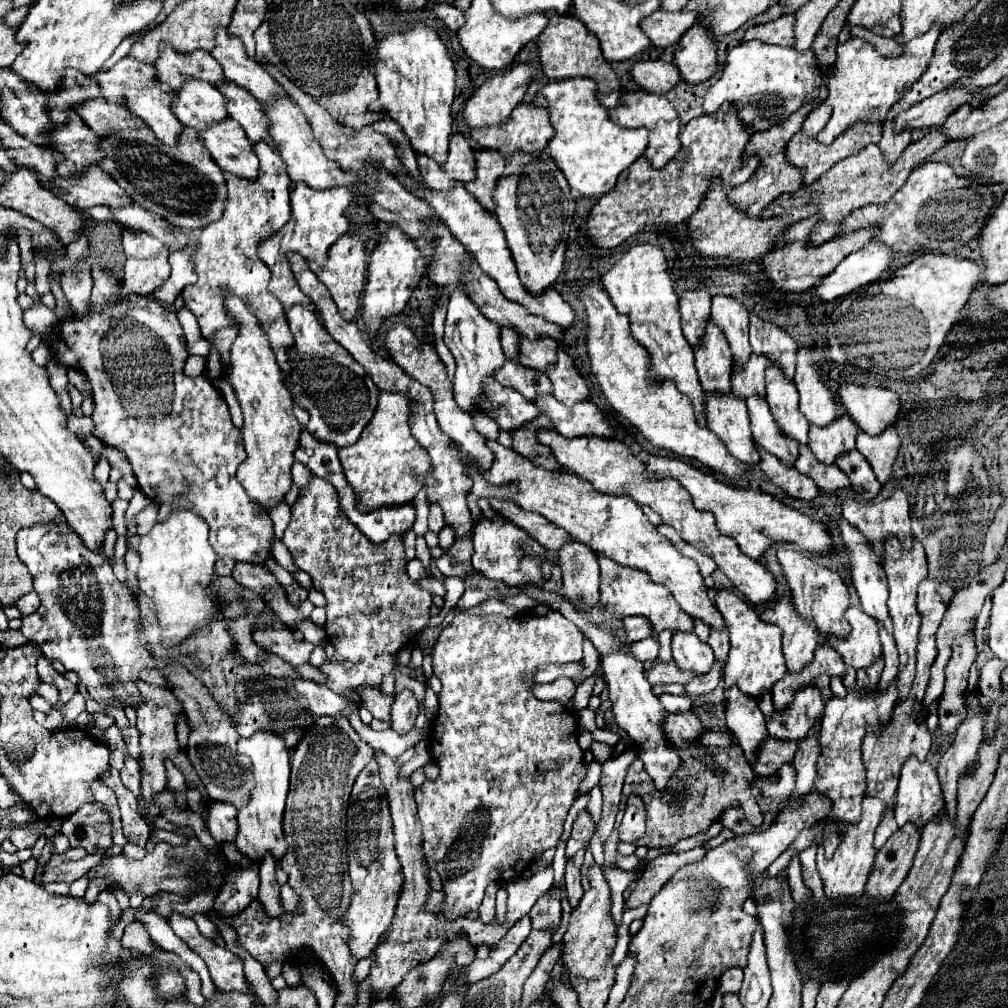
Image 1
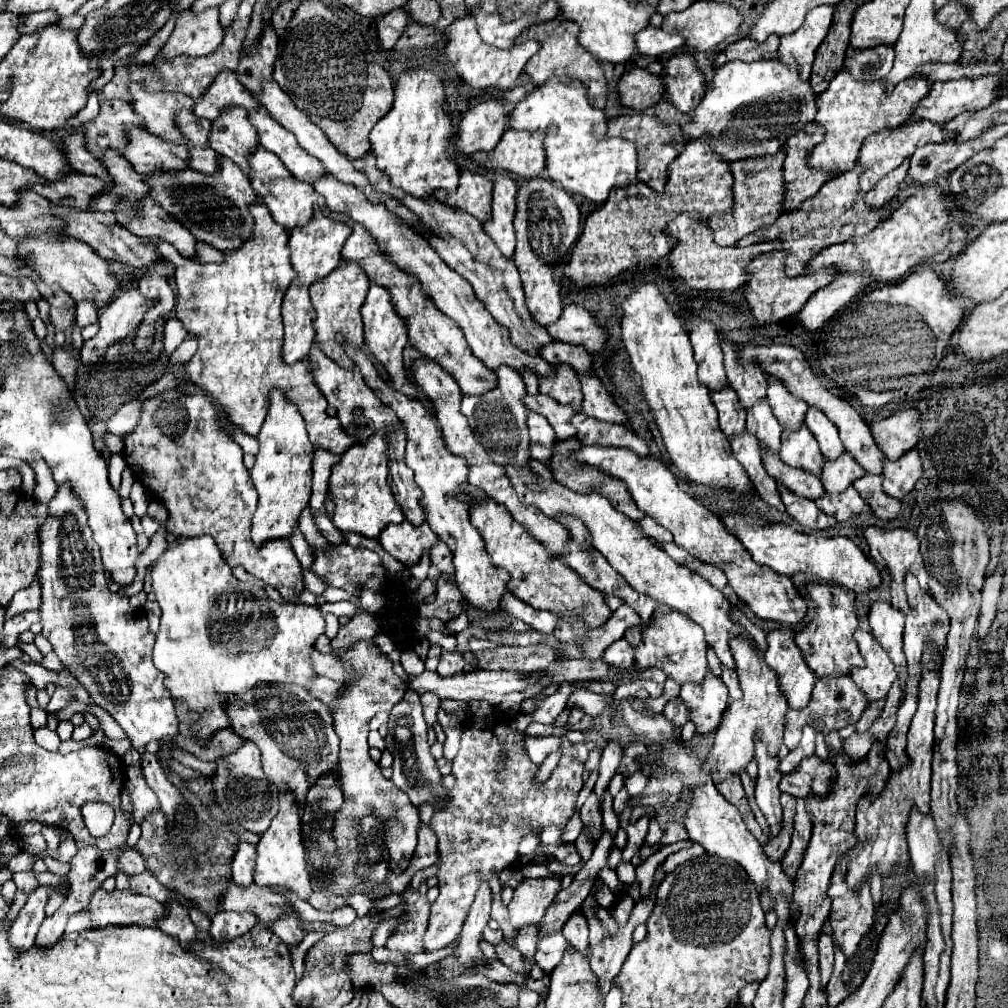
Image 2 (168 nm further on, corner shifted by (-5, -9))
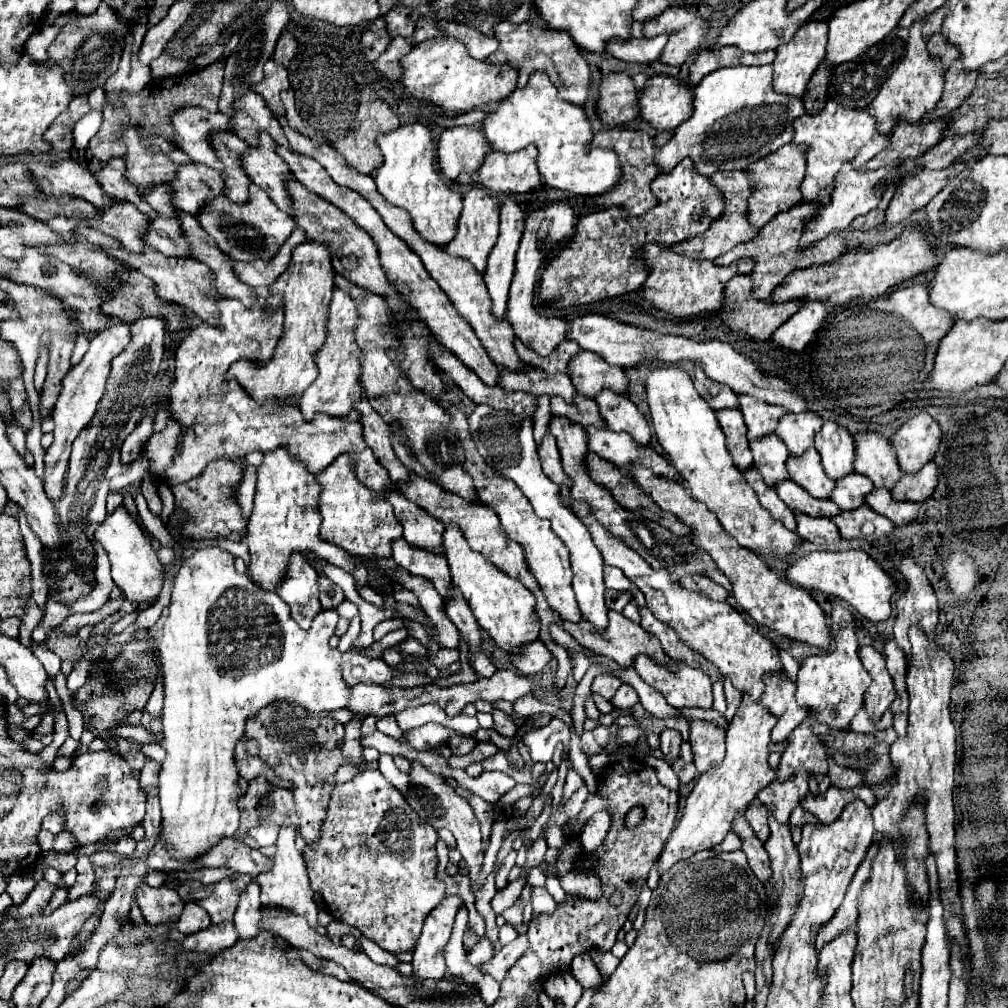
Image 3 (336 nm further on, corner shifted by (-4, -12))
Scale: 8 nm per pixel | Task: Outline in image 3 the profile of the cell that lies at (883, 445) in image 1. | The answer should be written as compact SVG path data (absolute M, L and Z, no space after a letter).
M927 462L919 472L903 474L893 486L891 494L893 494L893 500L921 502L931 496L935 484L937 484L937 466L935 462Z

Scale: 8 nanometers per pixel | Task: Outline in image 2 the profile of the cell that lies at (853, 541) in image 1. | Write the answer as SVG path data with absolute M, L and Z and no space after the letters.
M878 601L868 615L870 627L872 627L872 635L876 637L876 641L882 645L882 649L890 655L890 659L896 665L896 673L898 673L898 681L900 687L904 691L906 685L906 657L902 653L902 629L904 629L904 617L900 611L896 611L890 603L882 603Z

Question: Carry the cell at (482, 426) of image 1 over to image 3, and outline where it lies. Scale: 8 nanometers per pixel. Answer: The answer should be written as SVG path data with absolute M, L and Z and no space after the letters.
M477 404L469 416L469 430L473 442L481 454L481 458L501 476L513 480L521 492L529 498L535 514L539 518L547 518L551 522L551 530L565 542L571 554L573 568L573 590L577 596L579 610L583 618L595 624L597 630L607 626L607 606L605 606L605 582L603 582L603 556L595 546L589 530L569 508L563 508L559 502L559 486L549 482L541 470L541 462L537 456L537 444L533 440L533 420L521 418L511 410L495 410L487 404Z

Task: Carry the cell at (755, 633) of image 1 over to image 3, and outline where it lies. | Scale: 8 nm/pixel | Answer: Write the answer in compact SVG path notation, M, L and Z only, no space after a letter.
M743 694L743 702L727 726L727 754L719 766L703 772L695 780L695 786L685 802L683 818L677 822L659 856L661 874L675 862L719 844L729 834L735 814L745 812L757 792L775 780L775 770L769 766L769 744L775 724L777 716L773 716L759 700L755 702L749 694Z

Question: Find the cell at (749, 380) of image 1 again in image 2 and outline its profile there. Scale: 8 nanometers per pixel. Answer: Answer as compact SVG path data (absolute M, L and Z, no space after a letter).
M762 399L758 405L754 405L752 409L748 409L746 429L748 429L748 433L756 435L758 441L762 445L766 445L766 449L770 449L770 453L778 455L782 427L776 421L776 417L772 415L772 409L768 405L768 399Z

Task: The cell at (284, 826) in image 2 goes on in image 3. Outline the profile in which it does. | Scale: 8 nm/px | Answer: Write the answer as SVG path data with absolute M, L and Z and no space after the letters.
M281 826L279 838L275 842L275 856L271 856L271 870L261 872L257 876L257 882L261 886L261 904L263 906L281 906L291 912L297 912L309 920L309 924L317 926L317 902L313 896L313 890L309 888L309 878L305 876L305 862L301 852L295 846L295 826Z

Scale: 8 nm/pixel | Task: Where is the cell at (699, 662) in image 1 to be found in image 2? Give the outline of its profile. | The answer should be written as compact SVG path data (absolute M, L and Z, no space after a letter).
M708 673L702 685L682 685L680 699L688 709L688 719L696 725L696 733L700 735L716 731L730 705L728 689L714 673Z

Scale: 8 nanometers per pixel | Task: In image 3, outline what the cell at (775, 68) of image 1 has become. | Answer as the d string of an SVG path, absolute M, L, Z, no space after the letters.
M727 66L707 74L693 90L693 116L675 128L673 138L661 146L655 154L655 162L663 172L675 168L683 158L691 158L695 162L697 172L711 176L719 170L745 170L749 164L761 160L763 156L773 154L777 148L789 144L793 140L793 122L795 118L805 114L805 104L797 96L779 94L773 90L773 68L771 66Z

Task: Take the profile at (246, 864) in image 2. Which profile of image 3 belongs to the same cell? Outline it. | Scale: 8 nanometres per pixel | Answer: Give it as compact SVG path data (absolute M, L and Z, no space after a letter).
M251 880L247 884L247 888L241 892L237 912L233 916L239 938L249 938L249 936L255 936L257 932L261 932L259 930L259 916L261 916L259 910L261 910L259 884L257 884L257 880Z

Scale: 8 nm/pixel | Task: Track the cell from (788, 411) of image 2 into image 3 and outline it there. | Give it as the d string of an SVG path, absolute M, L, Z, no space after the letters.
M785 414L777 424L777 436L787 444L791 454L799 454L805 446L813 444L813 436L821 428L823 420L819 414Z

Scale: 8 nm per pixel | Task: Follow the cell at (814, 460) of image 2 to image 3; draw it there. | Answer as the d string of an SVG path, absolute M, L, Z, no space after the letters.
M813 446L807 448L801 456L789 454L787 470L789 470L789 478L801 484L801 488L805 488L811 496L829 498L829 492L833 490L835 480L831 480L825 474L821 466L821 456Z

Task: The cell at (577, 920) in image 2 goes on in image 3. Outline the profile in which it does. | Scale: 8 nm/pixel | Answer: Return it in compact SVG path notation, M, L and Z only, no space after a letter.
M577 954L571 962L571 970L583 988L593 988L593 984L601 984L599 970L589 954Z

